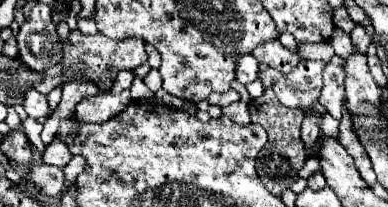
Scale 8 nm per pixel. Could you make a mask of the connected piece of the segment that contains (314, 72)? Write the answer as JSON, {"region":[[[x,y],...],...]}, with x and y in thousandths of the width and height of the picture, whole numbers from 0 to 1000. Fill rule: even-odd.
{"region":[[[799,295],[799,304],[773,304],[758,343],[732,362],[727,343],[711,333],[680,333],[670,343],[670,391],[686,430],[701,430],[727,507],[758,527],[789,527],[804,517],[804,498],[820,478],[825,430],[830,430],[830,372],[825,362],[835,333],[830,304]]]}

